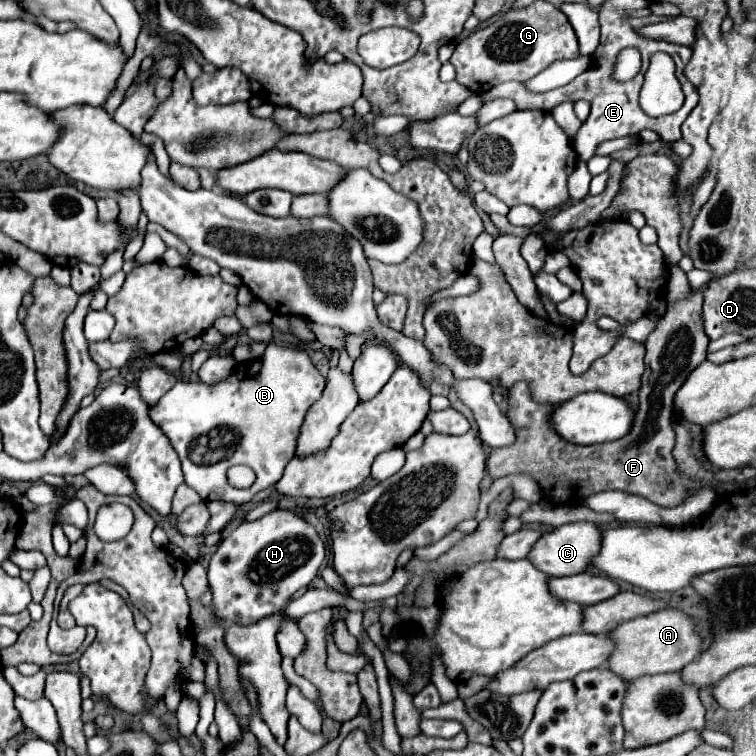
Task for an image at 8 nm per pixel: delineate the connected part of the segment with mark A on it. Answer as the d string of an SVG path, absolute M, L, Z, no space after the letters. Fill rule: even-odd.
M664 608L652 612L648 616L632 618L606 634L614 642L614 650L610 652L604 668L618 674L624 682L634 682L646 674L666 674L678 672L688 662L692 662L700 654L700 636L696 634L694 624L680 610Z

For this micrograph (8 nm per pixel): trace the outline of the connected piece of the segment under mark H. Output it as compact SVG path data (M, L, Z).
M276 508L254 522L242 522L210 558L208 582L216 616L248 624L284 610L288 598L312 582L324 558L326 546L316 528L292 510Z

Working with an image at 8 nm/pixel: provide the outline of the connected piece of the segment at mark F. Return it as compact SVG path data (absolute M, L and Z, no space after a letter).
M692 292L670 304L666 312L660 316L656 328L650 332L646 338L646 372L642 378L642 388L640 388L640 404L638 404L638 414L634 418L632 430L622 436L620 440L606 442L606 444L592 444L592 446L576 446L570 444L562 438L558 438L550 426L548 426L548 414L552 412L554 406L550 404L536 404L530 400L530 390L526 382L516 382L508 390L508 420L512 422L512 428L516 432L516 440L510 446L502 448L492 448L486 460L486 472L492 478L502 478L508 474L528 474L536 480L540 486L544 498L552 502L554 506L578 506L582 504L588 496L604 492L604 490L624 490L628 494L642 496L652 502L660 502L660 506L676 506L684 500L684 496L696 488L694 482L684 478L674 464L672 450L674 450L674 428L670 422L670 406L676 390L682 386L686 376L706 360L706 346L708 346L708 336L704 334L704 322L702 322L702 300L704 298L692 298Z

